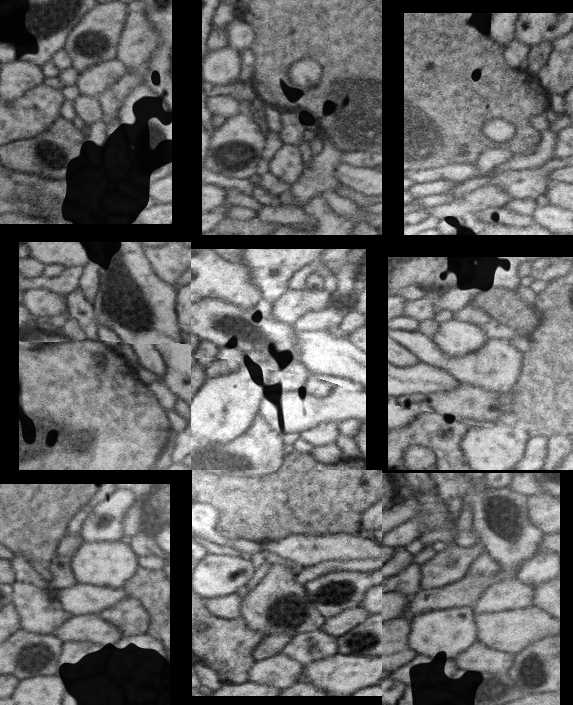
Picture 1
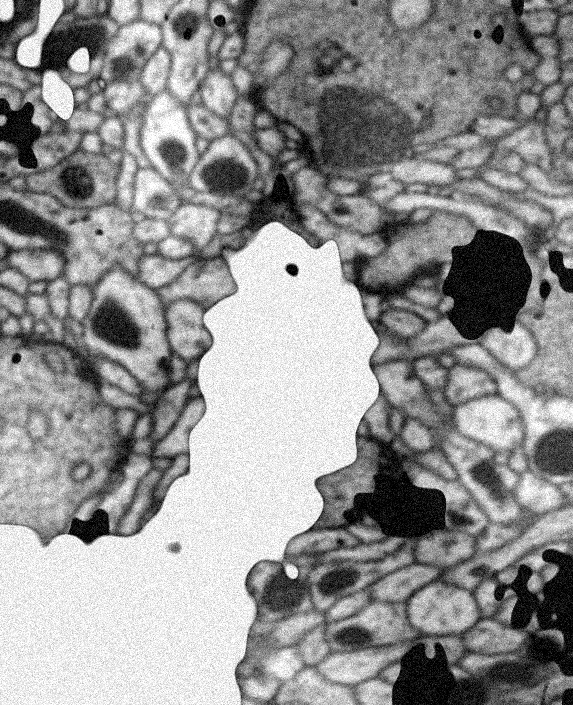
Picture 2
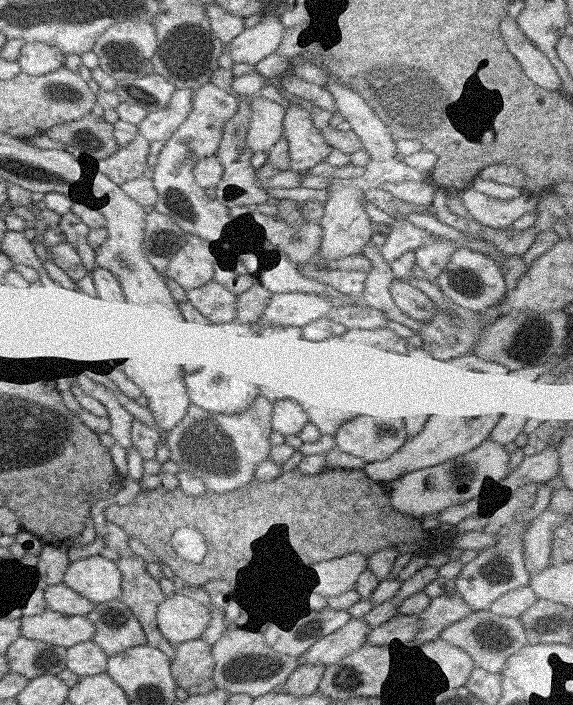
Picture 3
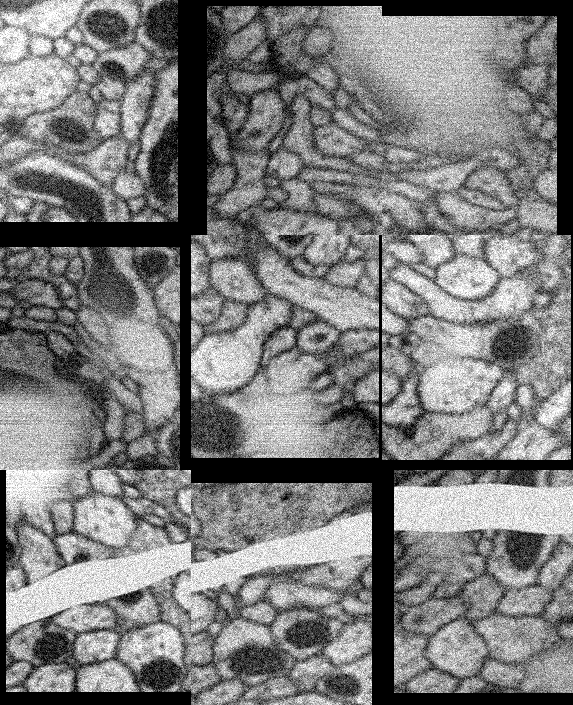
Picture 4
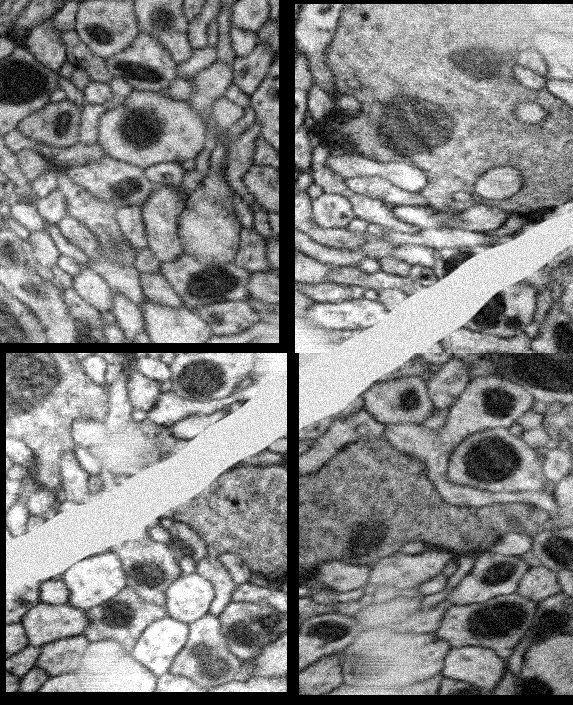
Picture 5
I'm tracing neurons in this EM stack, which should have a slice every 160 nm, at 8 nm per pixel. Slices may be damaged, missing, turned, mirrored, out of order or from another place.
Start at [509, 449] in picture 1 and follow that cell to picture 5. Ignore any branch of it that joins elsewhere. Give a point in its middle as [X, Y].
[487, 403]

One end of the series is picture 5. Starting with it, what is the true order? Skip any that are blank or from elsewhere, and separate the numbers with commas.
5, 3, 4, 1, 2

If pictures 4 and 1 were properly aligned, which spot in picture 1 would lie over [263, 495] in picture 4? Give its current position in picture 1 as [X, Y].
[290, 479]

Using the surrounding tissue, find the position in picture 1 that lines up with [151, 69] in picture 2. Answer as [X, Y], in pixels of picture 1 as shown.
[123, 43]

